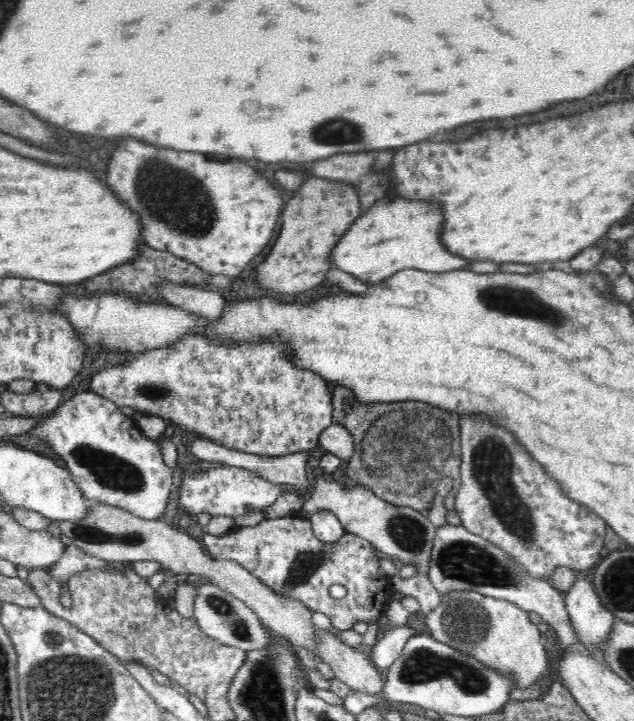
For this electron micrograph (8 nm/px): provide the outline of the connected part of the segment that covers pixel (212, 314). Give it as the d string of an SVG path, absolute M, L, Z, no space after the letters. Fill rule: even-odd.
M165 282L157 286L157 291L170 304L182 306L208 320L218 318L224 308L224 298L218 292L198 288L198 285Z

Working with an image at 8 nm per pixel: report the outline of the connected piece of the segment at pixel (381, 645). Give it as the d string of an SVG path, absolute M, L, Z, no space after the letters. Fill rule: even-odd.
M408 626L388 627L388 631L377 640L372 649L366 651L376 668L388 669L402 656L406 642L417 636L416 630Z

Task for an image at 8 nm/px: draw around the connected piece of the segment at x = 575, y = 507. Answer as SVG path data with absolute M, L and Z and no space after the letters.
M478 416L478 418L460 418L460 436L462 436L462 464L459 465L460 482L455 498L454 511L460 517L464 527L475 535L478 535L504 549L504 551L512 555L512 559L514 559L516 563L520 563L530 575L540 577L540 579L550 578L554 569L559 566L567 566L574 571L591 571L599 564L601 560L600 550L604 547L606 522L600 520L598 516L594 516L594 512L588 510L583 504L568 498L560 484L556 484L556 482L544 472L544 468L538 466L538 462L536 462L532 456L528 456L526 450L524 450L520 444L516 444L516 440L512 440L510 432L506 432L504 428L498 428L498 426L494 426L494 424L490 424L488 420L482 420L482 418Z

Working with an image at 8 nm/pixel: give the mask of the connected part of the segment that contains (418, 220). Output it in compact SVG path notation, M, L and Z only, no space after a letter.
M389 197L377 200L360 218L357 218L342 234L339 244L331 253L330 263L348 272L371 286L387 279L399 270L414 268L426 272L448 272L463 269L470 259L450 253L441 242L440 232L444 224L444 212L436 201L420 201L406 198Z

